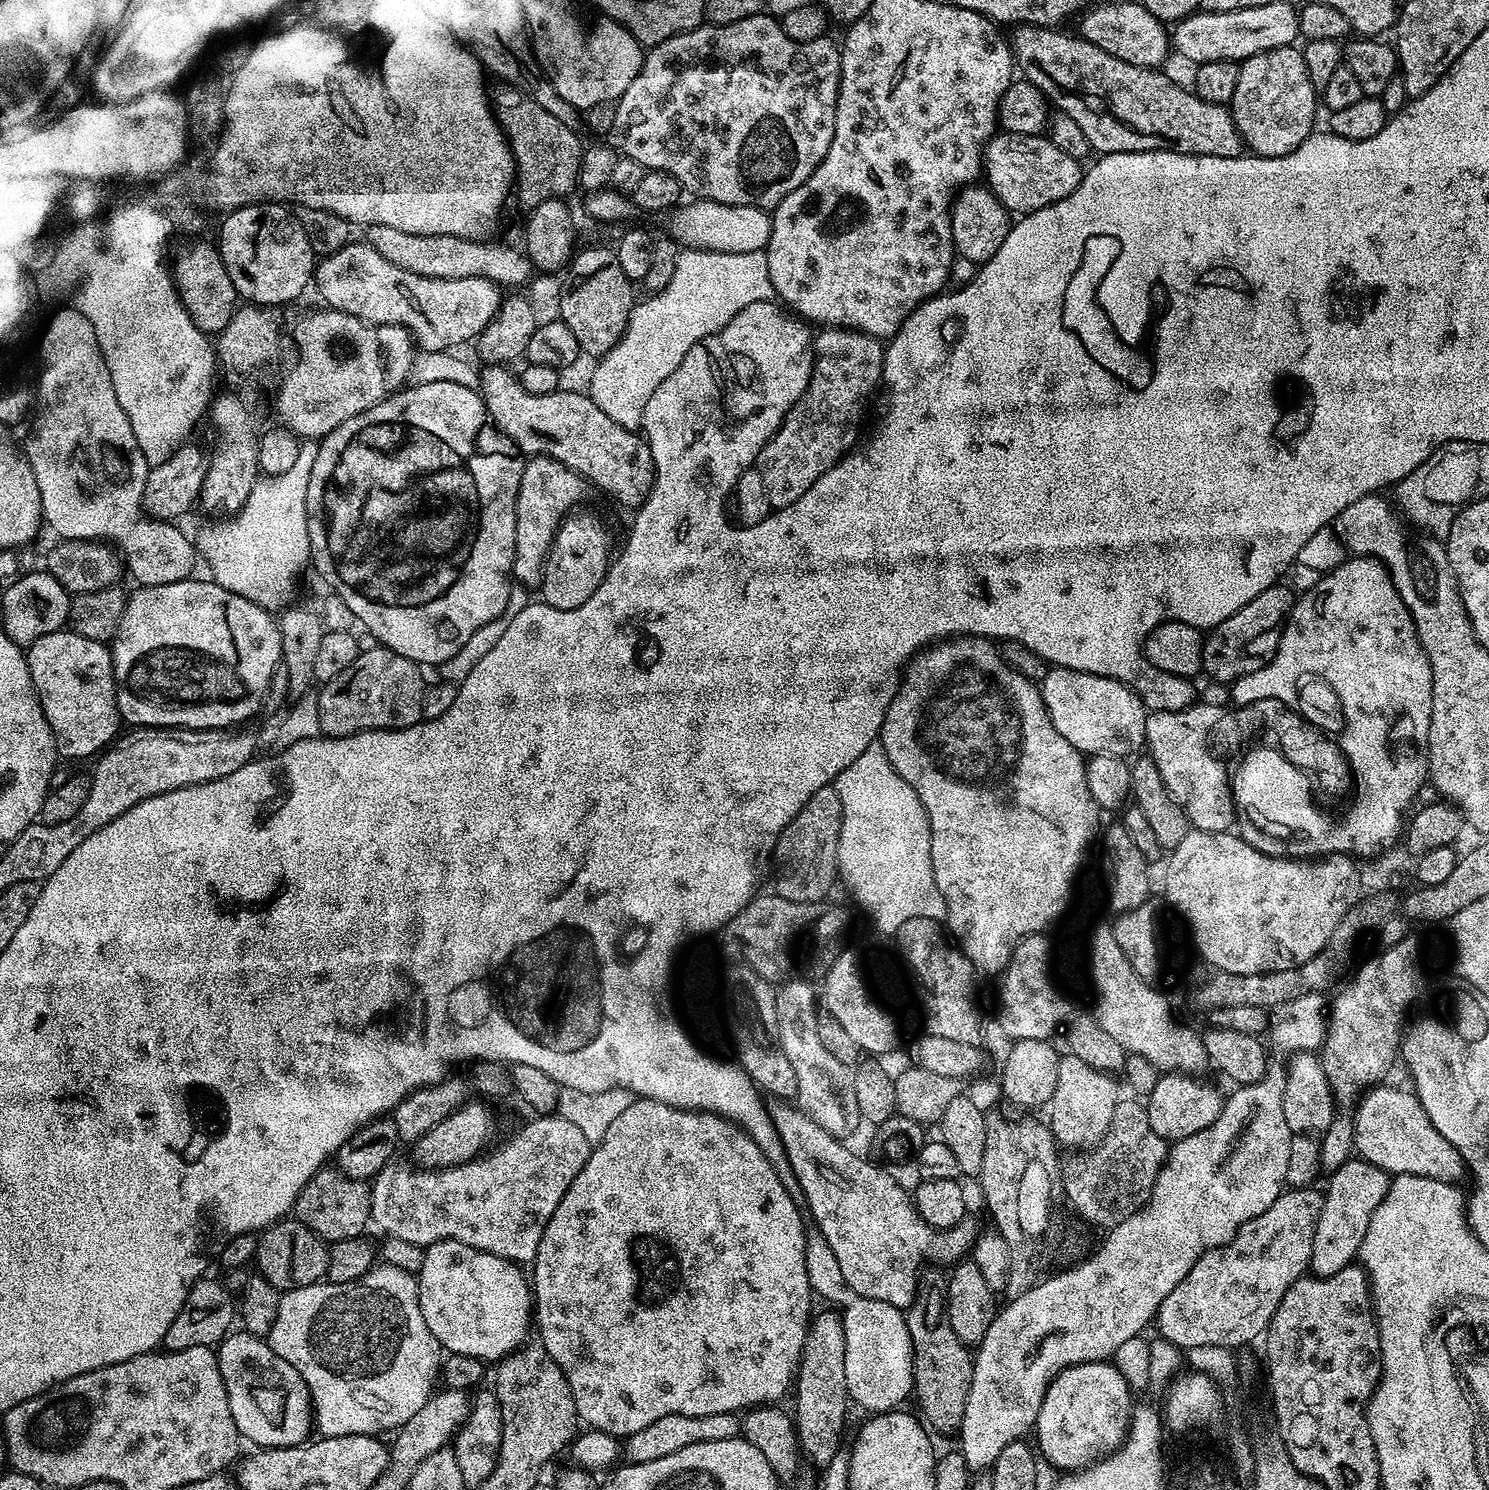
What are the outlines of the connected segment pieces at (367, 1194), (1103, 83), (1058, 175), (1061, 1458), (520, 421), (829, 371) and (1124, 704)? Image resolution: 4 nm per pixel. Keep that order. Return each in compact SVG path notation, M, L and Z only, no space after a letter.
M332 1166L319 1168L302 1186L294 1205L295 1219L325 1242L354 1239L365 1235L364 1227L369 1227L372 1218L372 1194L369 1185L355 1180Z
M1022 24L1011 29L1010 47L1014 57L1015 67L1023 79L1032 83L1035 88L1042 93L1053 105L1056 104L1061 113L1068 115L1075 120L1080 130L1086 136L1091 151L1096 154L1107 154L1110 152L1177 152L1187 156L1213 156L1214 158L1234 158L1245 151L1246 145L1243 138L1238 134L1238 126L1234 122L1231 111L1225 105L1206 102L1201 96L1197 96L1195 91L1183 88L1180 84L1175 84L1168 76L1163 76L1163 71L1155 68L1143 68L1142 66L1130 66L1130 62L1122 62L1122 58L1114 58L1114 54L1106 54L1106 50L1098 50L1089 40L1081 38L1079 35L1067 36L1052 26L1041 26L1039 24Z
M1001 131L984 146L982 176L987 187L1012 214L1042 210L1054 202L1062 202L1080 185L1083 165L1054 145L1047 135L1027 136Z
M1091 1360L1064 1368L1048 1384L1039 1406L1034 1437L1042 1452L1041 1457L1060 1471L1079 1472L1111 1456L1128 1435L1128 1424L1132 1421L1134 1407L1132 1394L1134 1392L1127 1378L1108 1360Z
M489 364L479 369L480 396L488 411L488 418L495 424L500 435L511 440L525 457L549 456L551 460L562 462L570 470L585 477L589 485L597 484L608 496L613 496L624 508L635 510L648 501L652 483L656 477L654 458L650 454L648 441L639 431L618 426L618 422L606 418L591 396L580 392L551 392L550 394L530 394L519 375L512 376L513 369L502 364Z
M825 327L817 331L814 336L815 356L812 361L812 377L808 382L808 389L802 394L802 398L786 414L786 418L780 423L780 428L770 438L770 442L764 444L758 457L758 467L762 474L762 482L766 482L766 494L770 494L770 502L773 509L785 508L822 474L826 474L840 459L857 443L856 427L860 424L860 415L864 412L864 403L868 395L875 390L876 384L881 383L884 375L884 350L885 345L877 337L868 336L865 332L857 332L854 328Z
M1052 666L1038 687L1054 730L1058 730L1058 734L1062 734L1062 738L1081 754L1114 754L1128 758L1131 752L1139 753L1145 747L1148 712L1138 694L1122 682L1098 674L1086 674L1082 670Z

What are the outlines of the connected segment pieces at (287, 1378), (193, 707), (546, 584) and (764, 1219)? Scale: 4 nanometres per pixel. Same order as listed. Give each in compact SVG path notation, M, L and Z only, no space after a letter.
M237 1331L236 1364L221 1363L220 1373L226 1386L234 1426L245 1441L253 1440L260 1448L285 1448L305 1443L314 1428L312 1395L306 1382L290 1362L278 1358L267 1339Z
M189 578L182 582L166 582L162 586L140 586L135 590L136 593L131 593L128 596L128 601L124 607L124 613L122 614L122 622L118 626L116 631L116 637L111 640L110 647L112 650L112 665L114 666L114 678L116 679L116 705L120 711L120 719L125 725L136 724L132 726L143 726L146 728L231 728L235 729L243 720L248 720L251 716L256 716L260 712L260 707L265 707L268 699L268 691L272 685L272 676L275 674L277 668L281 667L282 652L282 638L280 637L280 626L277 617L273 613L267 612L262 606L258 606L254 602L250 602L250 598L242 598L238 594L234 594L230 590L226 590L222 585L216 583L211 578L205 578L205 580L196 580L197 578Z
M573 510L565 516L544 563L544 574L540 577L538 592L544 595L541 596L543 603L549 604L554 610L574 610L578 606L582 606L582 602L590 599L590 594L594 594L594 590L598 590L598 586L602 586L602 578L608 573L610 563L608 547L612 544L612 536L608 533L608 528L598 513L580 511Z
M636 1098L618 1119L612 1123L610 1130L606 1130L606 1138L602 1138L589 1151L586 1166L578 1170L574 1182L566 1190L562 1202L554 1210L554 1214L546 1222L542 1238L538 1242L536 1259L530 1265L530 1288L534 1293L534 1328L540 1331L539 1343L548 1356L562 1370L566 1382L570 1386L570 1394L574 1398L576 1415L584 1420L589 1429L605 1432L617 1438L627 1438L638 1430L644 1430L650 1426L650 1422L658 1422L658 1418L666 1418L666 1414L686 1414L687 1416L701 1416L702 1414L726 1414L727 1412L739 1413L741 1410L772 1406L784 1395L789 1395L796 1378L796 1368L800 1364L800 1355L806 1342L806 1334L810 1323L810 1311L808 1312L808 1275L804 1265L804 1246L806 1243L806 1228L800 1225L800 1216L796 1213L796 1204L792 1201L793 1193L784 1187L784 1183L778 1178L778 1174L772 1168L771 1162L765 1158L764 1151L749 1138L747 1132L738 1124L725 1120L723 1116L717 1116L715 1112L702 1112L686 1108L675 1108L669 1104L663 1104L658 1100Z

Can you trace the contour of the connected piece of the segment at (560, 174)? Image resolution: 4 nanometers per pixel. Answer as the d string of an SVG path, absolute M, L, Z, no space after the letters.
M496 86L490 92L490 103L496 119L500 121L500 129L508 139L508 145L512 148L512 157L516 163L516 178L514 181L514 196L520 199L524 210L537 208L547 200L568 198L572 191L578 188L578 170L580 169L580 157L582 155L582 143L576 137L577 131L554 118L550 110L542 110L534 98L527 96L519 88L511 86Z

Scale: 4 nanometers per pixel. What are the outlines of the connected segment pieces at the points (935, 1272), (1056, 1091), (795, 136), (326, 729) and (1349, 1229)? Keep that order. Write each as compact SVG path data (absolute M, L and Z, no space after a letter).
M936 1266L925 1268L916 1277L914 1296L904 1318L912 1343L914 1400L920 1403L919 1415L929 1429L955 1433L970 1390L974 1356L969 1345L963 1344L950 1327L948 1301L944 1298L945 1273L940 1273Z
M1065 1055L1056 1070L1056 1081L1052 1090L1052 1098L1047 1105L1046 1123L1057 1145L1069 1144L1076 1148L1079 1144L1095 1145L1099 1141L1110 1119L1110 1103L1108 1091L1112 1084L1105 1073L1086 1066L1078 1058Z
M772 14L751 16L737 24L717 26L708 22L699 28L693 28L691 32L679 38L655 45L645 55L640 73L636 75L634 82L626 90L626 94L622 94L620 99L615 101L610 144L613 149L619 150L627 159L638 162L647 171L665 172L678 178L681 189L685 193L693 192L693 197L701 200L713 200L716 203L754 206L771 210L782 202L782 198L786 198L786 194L798 190L798 186L802 186L806 182L806 178L810 178L810 174L814 174L814 170L822 162L822 158L826 158L826 154L830 150L830 142L834 138L836 107L839 97L840 48L837 45L832 45L828 38L821 38L805 44L794 42L794 38L790 38L782 30L780 20Z
M371 647L360 651L347 670L342 670L338 678L319 689L316 701L323 735L353 736L370 730L409 728L420 723L426 689L421 665L389 648Z
M1359 1158L1348 1160L1339 1170L1327 1177L1328 1189L1316 1214L1312 1231L1310 1268L1317 1276L1329 1276L1357 1259L1360 1243L1374 1210L1388 1192L1389 1173Z

